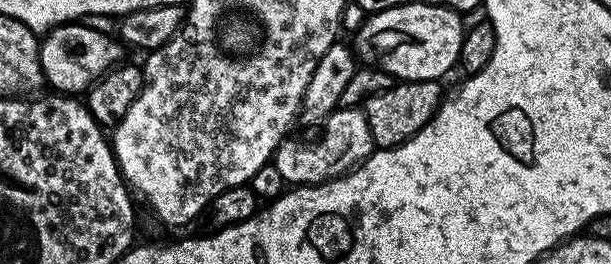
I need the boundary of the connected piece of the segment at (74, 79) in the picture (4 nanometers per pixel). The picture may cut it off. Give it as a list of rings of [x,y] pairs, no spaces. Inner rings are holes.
[[[72,22],[60,24],[58,28],[51,29],[42,37],[39,45],[41,54],[41,66],[43,67],[43,79],[48,85],[52,84],[54,91],[59,94],[83,94],[95,81],[103,77],[111,68],[124,59],[125,48],[114,35],[106,36],[95,28],[90,28],[87,22]]]

